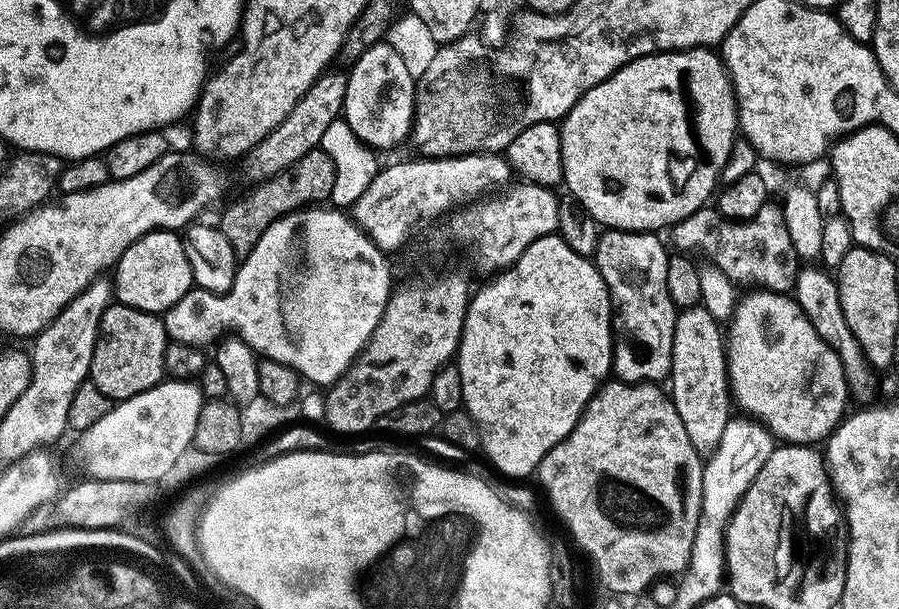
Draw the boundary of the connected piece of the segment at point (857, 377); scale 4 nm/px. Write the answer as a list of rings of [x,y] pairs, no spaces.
[[[816,266],[801,267],[796,276],[794,299],[800,303],[800,309],[810,318],[810,326],[818,330],[818,334],[836,351],[842,362],[844,377],[848,383],[848,395],[853,401],[872,402],[876,396],[877,369],[869,364],[864,352],[858,346],[854,334],[850,334],[850,326],[846,326],[846,314],[842,314],[842,302],[838,298],[838,286],[835,279],[827,271]]]

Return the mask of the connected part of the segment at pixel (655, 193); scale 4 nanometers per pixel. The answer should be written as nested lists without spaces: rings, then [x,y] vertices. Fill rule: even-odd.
[[[685,48],[679,52],[654,52],[650,56],[639,56],[637,60],[622,66],[610,78],[606,78],[601,84],[590,89],[564,115],[564,119],[559,121],[564,167],[563,183],[568,184],[567,191],[596,219],[597,224],[608,230],[622,232],[656,232],[661,230],[660,228],[668,227],[671,229],[713,199],[718,188],[720,171],[726,166],[731,146],[738,139],[736,97],[732,90],[732,82],[728,78],[723,59],[717,53],[715,56],[714,53],[712,48]]]

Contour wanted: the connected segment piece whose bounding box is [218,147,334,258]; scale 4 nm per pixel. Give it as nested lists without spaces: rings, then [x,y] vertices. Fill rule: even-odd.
[[[323,147],[310,150],[294,166],[290,166],[286,174],[281,174],[264,180],[245,194],[241,200],[236,200],[220,216],[218,227],[226,236],[237,258],[243,258],[258,246],[258,238],[266,234],[266,230],[276,220],[288,216],[291,212],[299,212],[309,206],[320,206],[331,197],[334,190],[334,162]]]

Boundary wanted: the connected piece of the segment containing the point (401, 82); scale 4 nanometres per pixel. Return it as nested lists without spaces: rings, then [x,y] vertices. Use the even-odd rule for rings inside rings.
[[[386,42],[370,46],[351,65],[352,73],[349,71],[344,86],[344,111],[342,113],[343,123],[364,144],[373,150],[380,148],[392,148],[409,137],[412,129],[412,118],[416,115],[416,80],[412,78],[406,65],[399,57],[398,51],[392,49]]]

